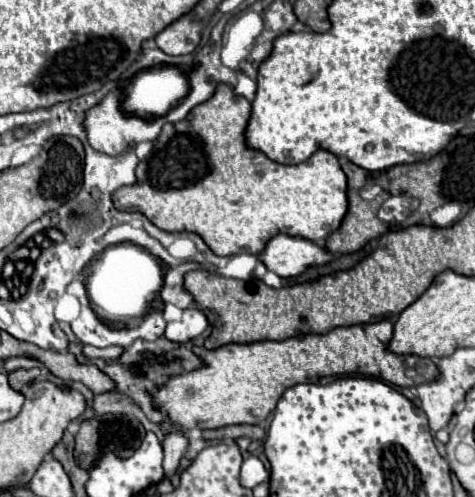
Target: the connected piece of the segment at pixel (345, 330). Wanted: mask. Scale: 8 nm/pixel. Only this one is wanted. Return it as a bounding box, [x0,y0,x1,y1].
[152,323,438,429]

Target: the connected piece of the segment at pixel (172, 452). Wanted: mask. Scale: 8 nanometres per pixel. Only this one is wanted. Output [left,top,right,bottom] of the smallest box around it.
[164,433,188,477]

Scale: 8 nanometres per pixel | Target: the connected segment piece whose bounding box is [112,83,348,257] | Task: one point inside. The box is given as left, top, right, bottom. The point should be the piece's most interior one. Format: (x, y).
(200, 177)

